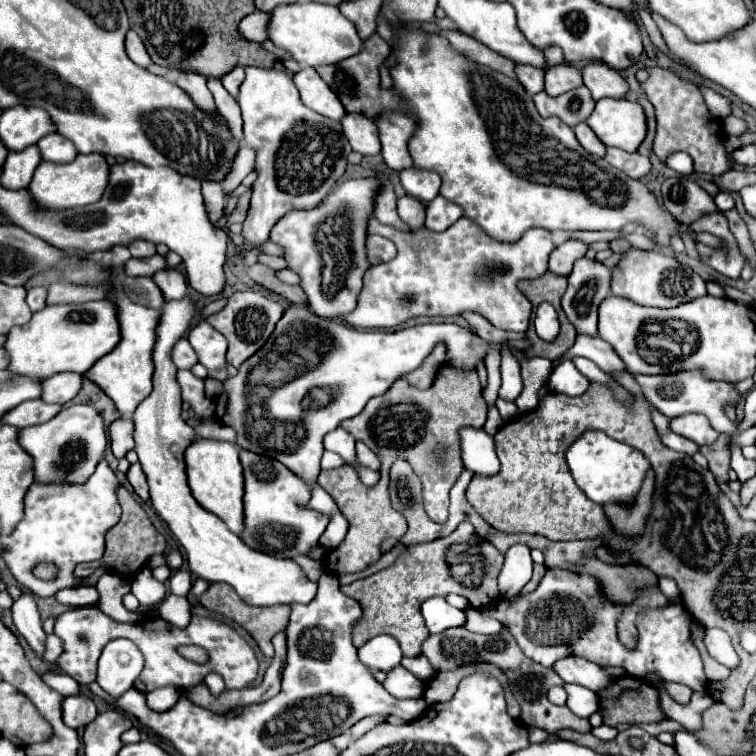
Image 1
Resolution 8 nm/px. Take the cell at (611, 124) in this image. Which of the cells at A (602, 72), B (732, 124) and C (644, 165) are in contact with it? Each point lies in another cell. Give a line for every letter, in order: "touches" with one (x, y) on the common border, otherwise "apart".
A: touches (610, 97)
B: apart
C: touches (621, 149)

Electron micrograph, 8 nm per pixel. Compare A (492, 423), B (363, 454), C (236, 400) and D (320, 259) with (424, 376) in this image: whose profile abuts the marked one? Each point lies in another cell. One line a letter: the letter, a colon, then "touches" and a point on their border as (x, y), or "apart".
A: apart
B: apart
C: touches (430, 354)
D: apart

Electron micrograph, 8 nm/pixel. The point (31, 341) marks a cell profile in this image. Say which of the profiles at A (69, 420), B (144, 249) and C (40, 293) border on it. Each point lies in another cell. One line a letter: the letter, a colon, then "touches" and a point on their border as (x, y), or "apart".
A: apart
B: apart
C: touches (41, 309)

